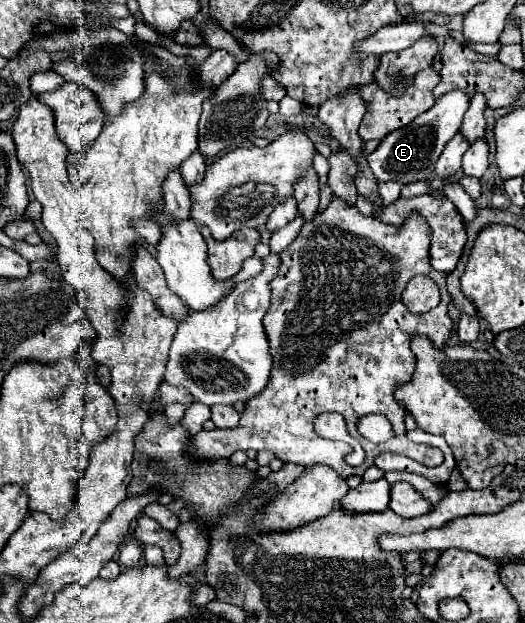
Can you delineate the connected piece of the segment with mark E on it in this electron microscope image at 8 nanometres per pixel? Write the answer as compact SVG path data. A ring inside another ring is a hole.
M449 91L441 95L429 111L415 117L407 127L387 135L387 139L383 139L379 147L367 157L367 163L375 179L377 181L395 179L405 185L431 175L435 169L435 161L443 153L445 143L459 131L467 109L469 109L469 95L465 91Z

